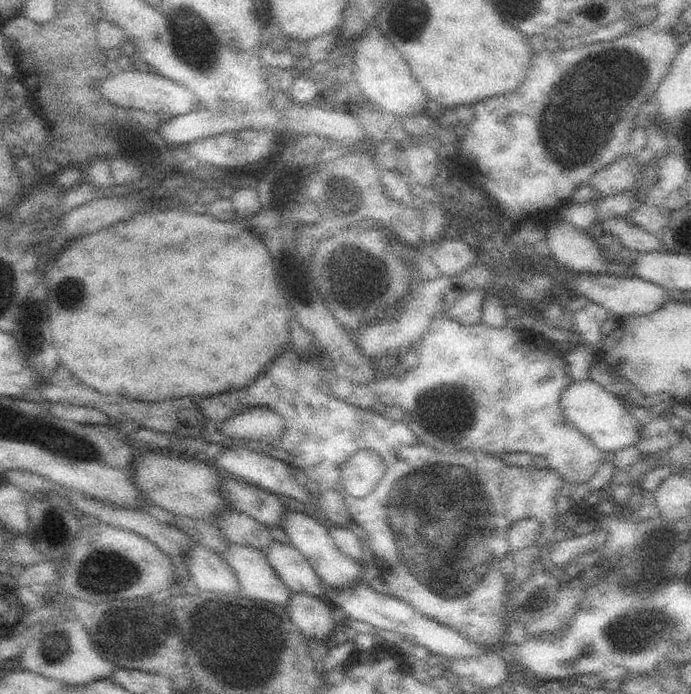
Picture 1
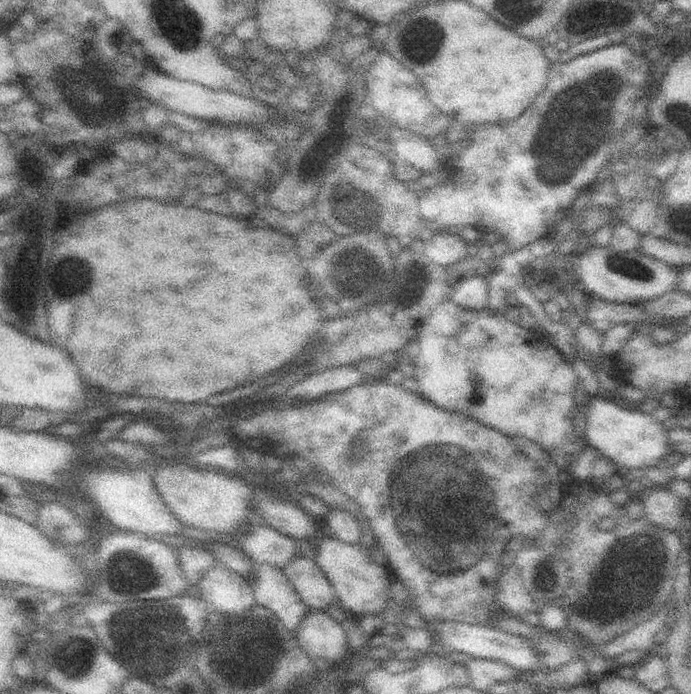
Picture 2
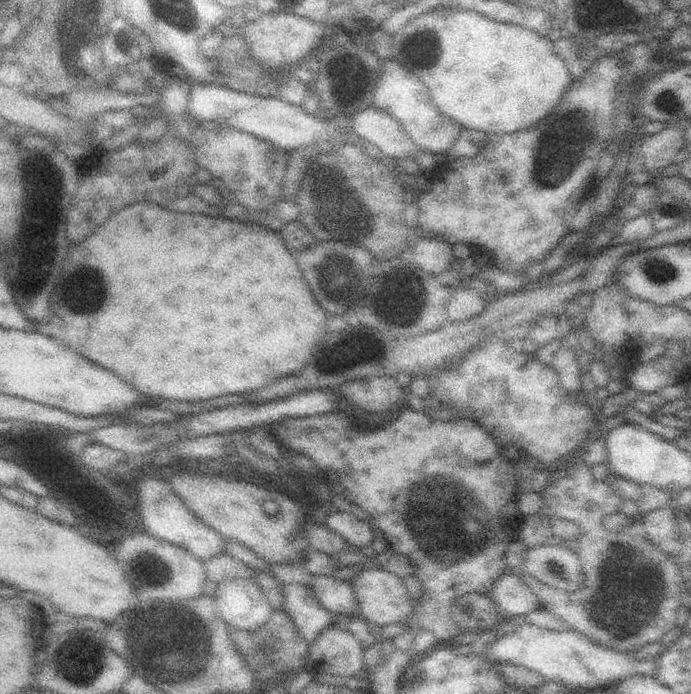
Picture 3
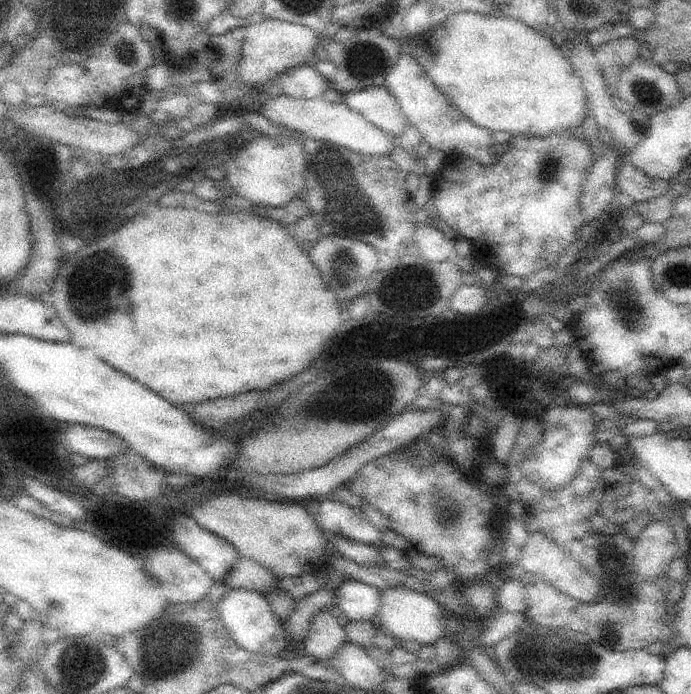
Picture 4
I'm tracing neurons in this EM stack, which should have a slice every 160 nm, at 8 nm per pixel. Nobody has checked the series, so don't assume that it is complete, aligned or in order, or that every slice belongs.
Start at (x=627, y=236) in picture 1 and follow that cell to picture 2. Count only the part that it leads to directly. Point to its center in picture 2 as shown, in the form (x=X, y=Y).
(x=676, y=255)

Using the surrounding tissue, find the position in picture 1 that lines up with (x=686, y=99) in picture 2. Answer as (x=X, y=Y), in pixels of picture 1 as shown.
(x=687, y=95)

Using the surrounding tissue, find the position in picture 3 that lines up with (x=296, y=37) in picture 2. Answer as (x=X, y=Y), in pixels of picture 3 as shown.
(x=292, y=37)

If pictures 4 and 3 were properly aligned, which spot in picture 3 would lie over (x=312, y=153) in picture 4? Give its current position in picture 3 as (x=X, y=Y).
(x=303, y=155)

